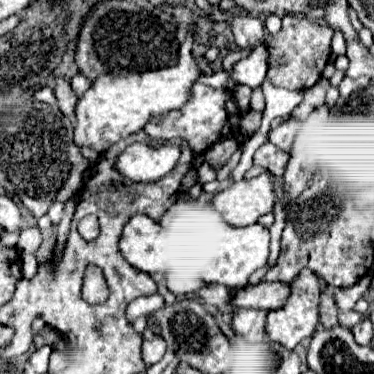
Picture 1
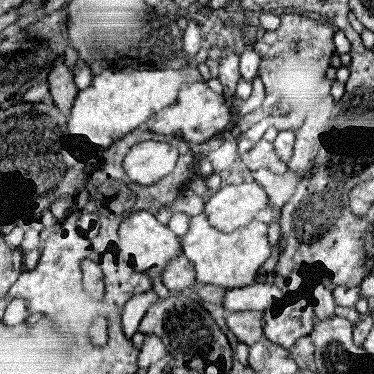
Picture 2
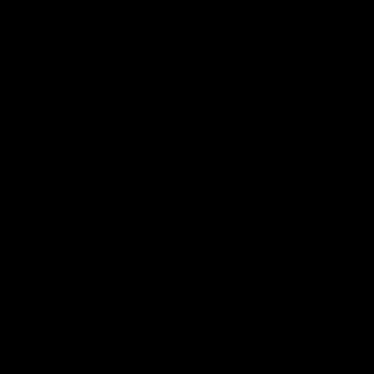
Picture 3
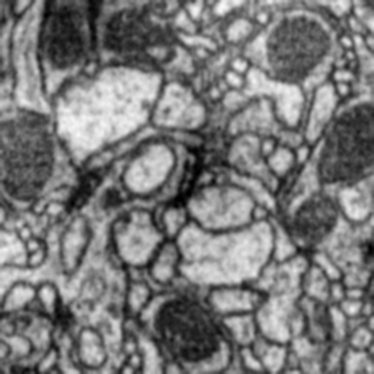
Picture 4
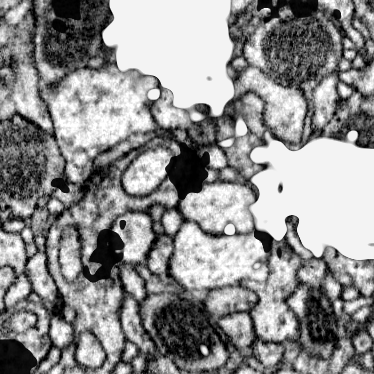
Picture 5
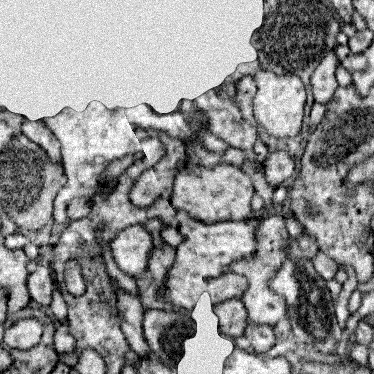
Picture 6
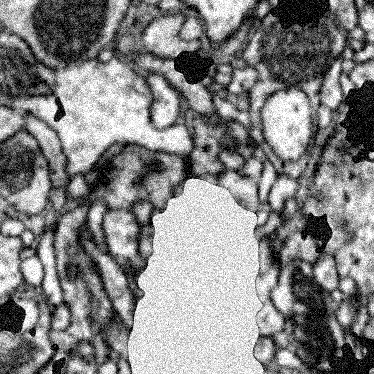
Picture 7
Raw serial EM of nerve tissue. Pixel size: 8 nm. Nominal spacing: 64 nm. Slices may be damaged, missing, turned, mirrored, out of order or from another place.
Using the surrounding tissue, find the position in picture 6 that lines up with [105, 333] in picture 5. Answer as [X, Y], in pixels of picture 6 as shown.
[109, 347]

